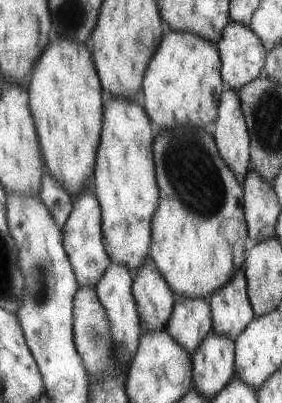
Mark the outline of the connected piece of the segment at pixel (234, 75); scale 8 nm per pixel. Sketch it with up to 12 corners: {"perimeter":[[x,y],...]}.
{"perimeter":[[229,20],[214,44],[221,79],[239,91],[259,76],[266,51]]}

